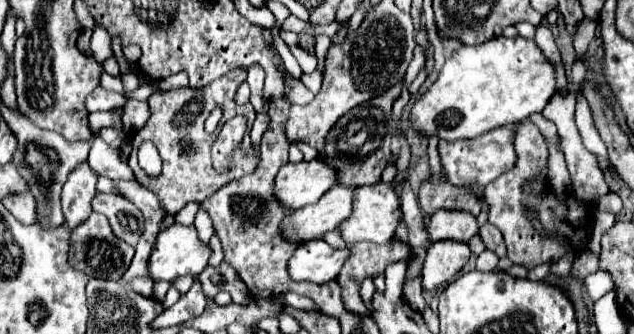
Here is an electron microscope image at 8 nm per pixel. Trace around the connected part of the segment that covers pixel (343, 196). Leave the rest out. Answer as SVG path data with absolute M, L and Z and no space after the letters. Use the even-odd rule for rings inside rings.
M335 185L317 203L301 207L287 215L281 223L281 235L289 243L305 243L319 239L327 231L339 229L339 225L351 215L353 187Z

